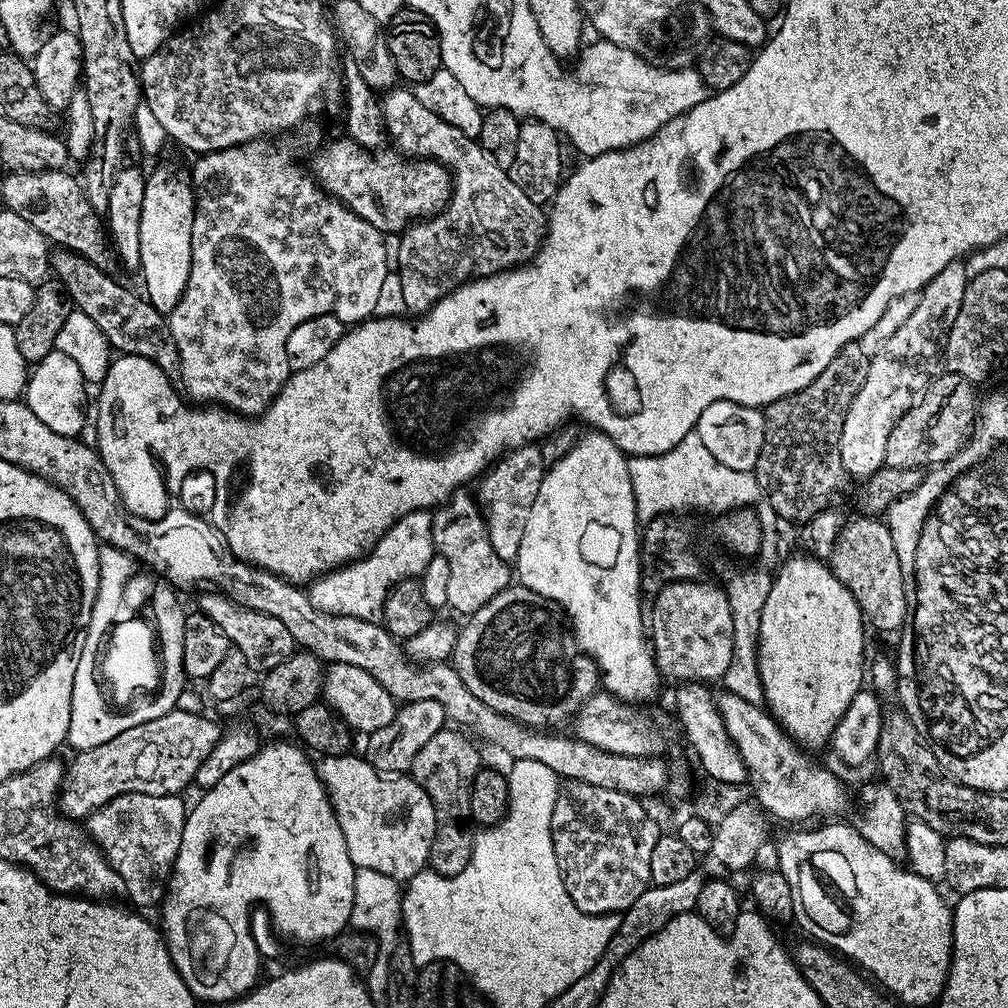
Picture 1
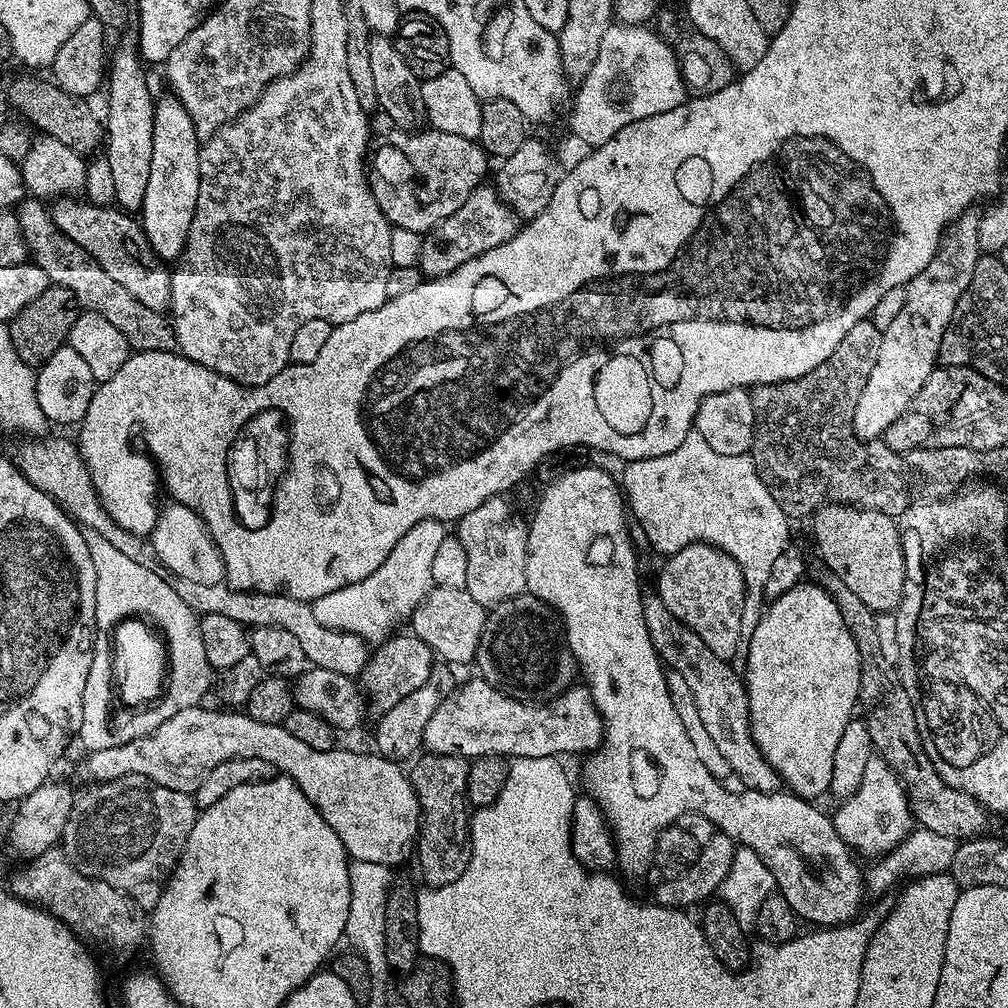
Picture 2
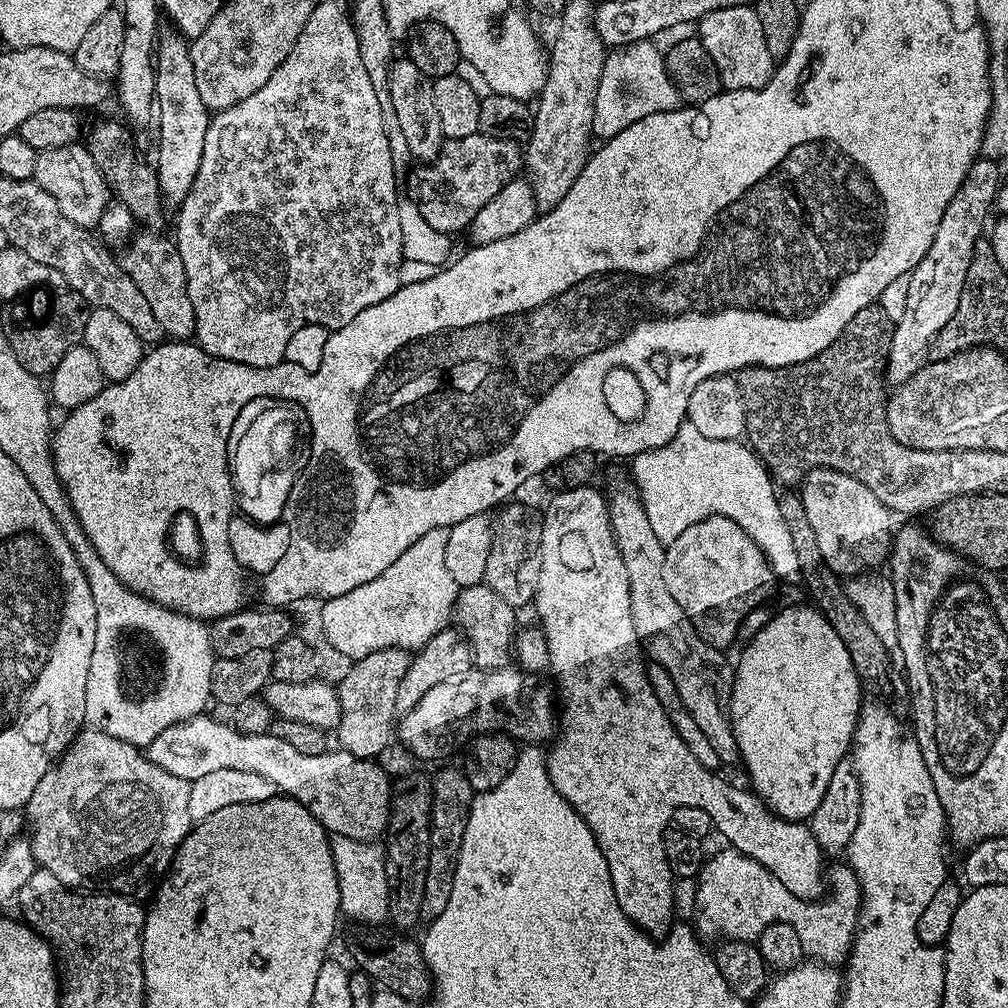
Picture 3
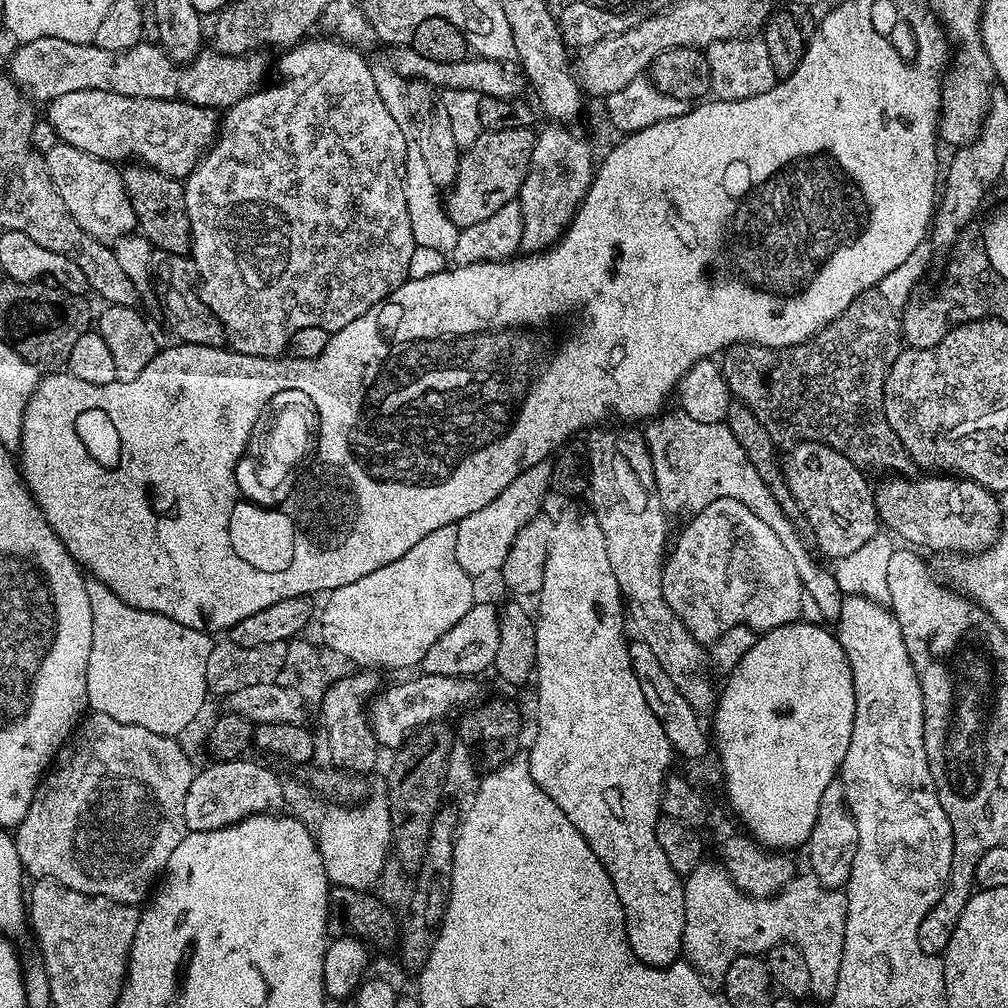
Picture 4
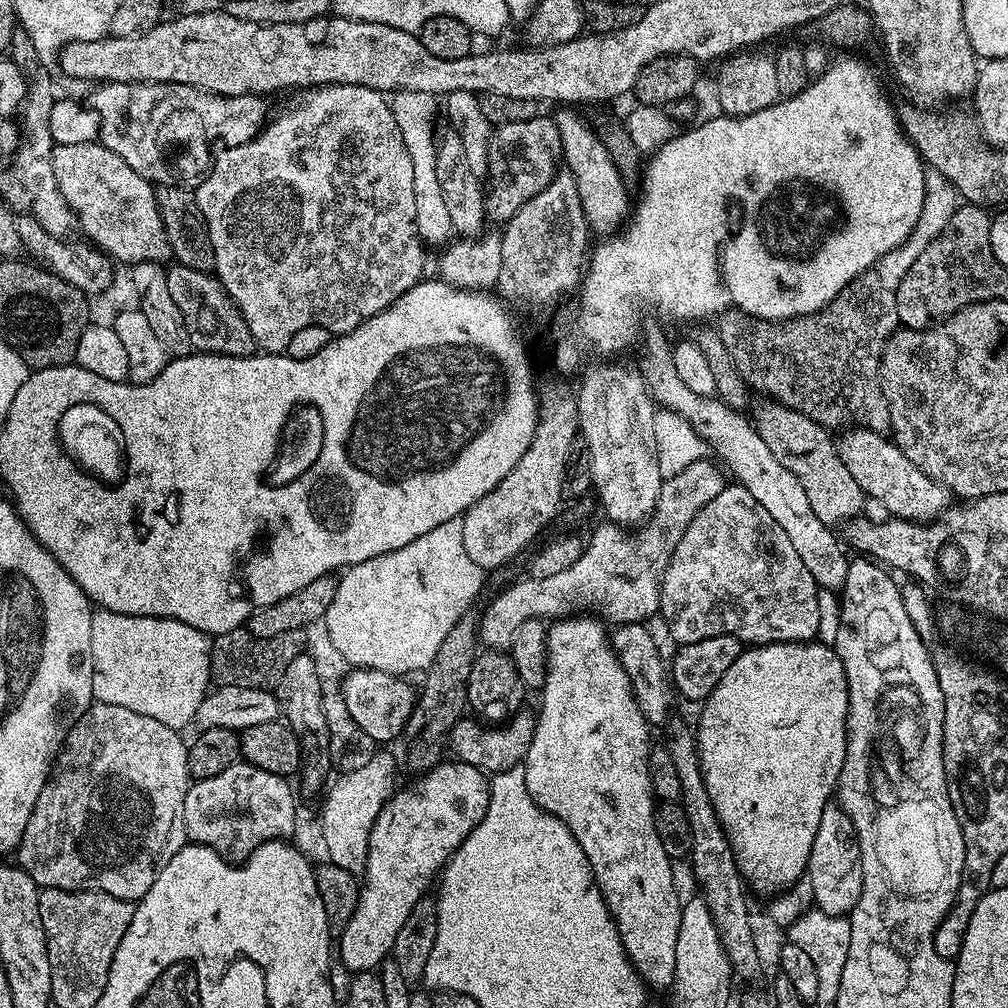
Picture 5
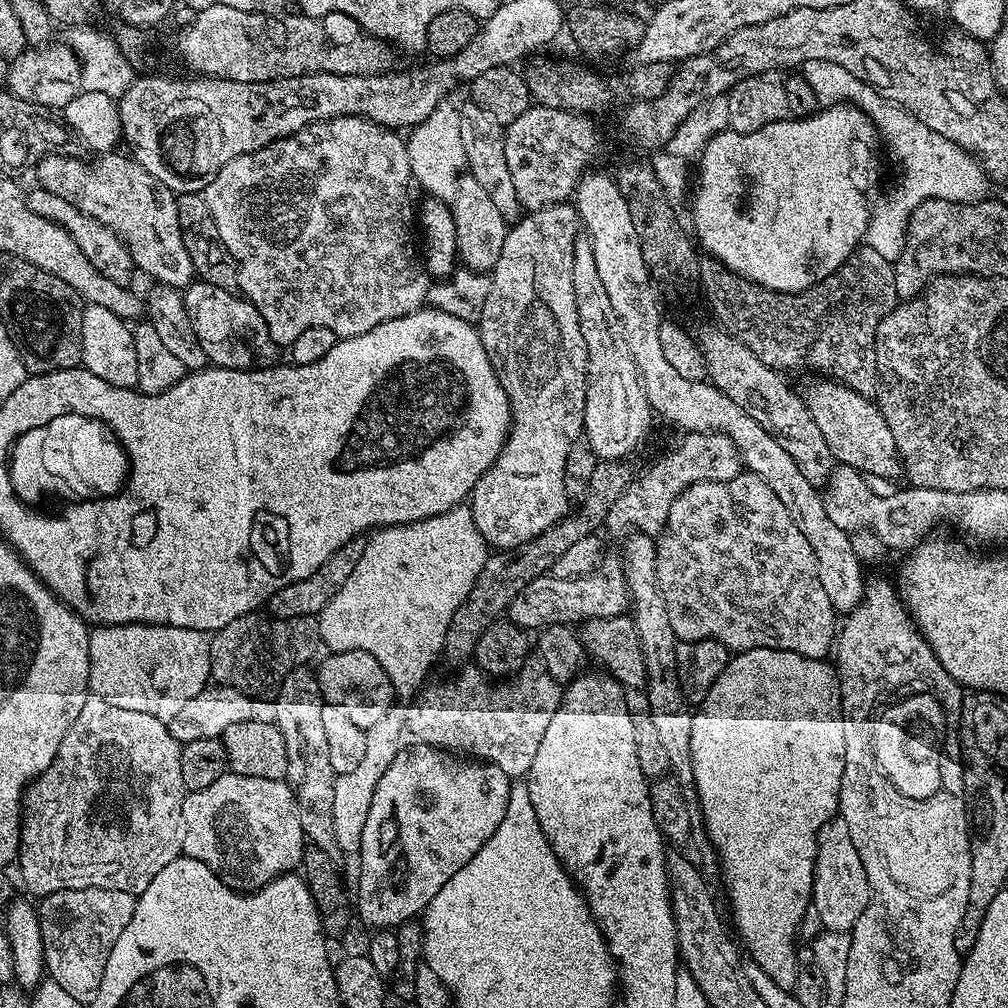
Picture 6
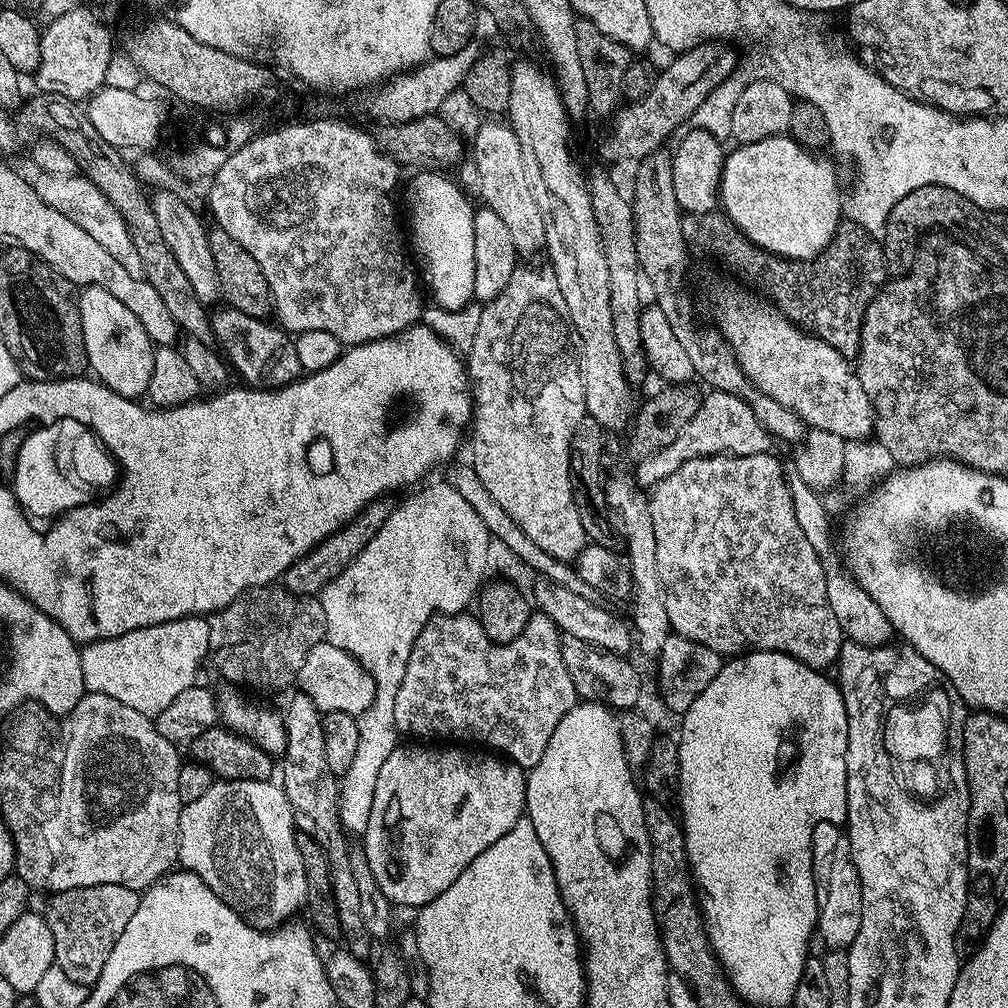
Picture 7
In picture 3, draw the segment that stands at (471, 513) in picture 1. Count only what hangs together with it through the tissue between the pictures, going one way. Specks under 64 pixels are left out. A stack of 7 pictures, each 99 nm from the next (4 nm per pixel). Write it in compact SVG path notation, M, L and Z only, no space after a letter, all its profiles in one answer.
M508 502L495 513L494 527L492 529L492 545L490 546L490 558L486 558L486 574L483 583L488 585L502 602L506 602L512 608L523 609L523 604L531 605L536 598L538 586L538 570L540 569L540 539L542 538L542 516L535 512L528 504L516 504Z

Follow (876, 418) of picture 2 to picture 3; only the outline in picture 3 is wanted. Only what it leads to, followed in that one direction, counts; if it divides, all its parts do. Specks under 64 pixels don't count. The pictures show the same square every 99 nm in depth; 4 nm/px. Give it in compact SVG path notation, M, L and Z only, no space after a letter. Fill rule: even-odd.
M978 158L970 166L962 186L950 198L950 206L938 222L938 231L934 233L934 242L930 250L914 266L908 276L906 290L906 310L902 318L894 322L892 341L888 351L886 380L889 385L898 386L906 382L928 360L928 349L932 340L954 318L962 290L966 286L966 274L974 256L974 246L982 239L983 230L989 223L990 215L996 203L996 191L1002 179L1001 165L995 160ZM985 223L985 224L984 224Z

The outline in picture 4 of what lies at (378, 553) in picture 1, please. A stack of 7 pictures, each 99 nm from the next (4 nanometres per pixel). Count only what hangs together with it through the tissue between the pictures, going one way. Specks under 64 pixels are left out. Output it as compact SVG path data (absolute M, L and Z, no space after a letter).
M456 525L442 526L438 530L430 530L422 542L410 546L402 558L374 570L374 574L366 574L366 578L358 578L358 582L350 582L350 586L338 586L327 593L324 613L319 613L318 624L324 631L324 640L344 660L353 660L356 666L364 670L385 670L384 668L413 668L419 665L420 659L470 610L474 603L472 597L473 577L469 576L462 566L458 566L456 543L458 534Z

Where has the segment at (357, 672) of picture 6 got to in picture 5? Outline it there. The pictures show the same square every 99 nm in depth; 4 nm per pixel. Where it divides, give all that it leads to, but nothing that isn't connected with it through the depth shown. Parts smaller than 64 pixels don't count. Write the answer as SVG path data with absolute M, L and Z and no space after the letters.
M373 668L351 669L352 673L344 680L342 695L350 710L350 718L370 739L377 742L392 742L403 732L406 722L412 717L418 699L417 689L412 689L407 679L394 676L391 672Z

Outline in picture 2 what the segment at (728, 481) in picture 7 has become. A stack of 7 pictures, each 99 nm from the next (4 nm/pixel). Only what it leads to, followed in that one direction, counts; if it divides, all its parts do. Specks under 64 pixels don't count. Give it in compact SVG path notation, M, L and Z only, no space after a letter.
M691 544L667 557L663 563L655 591L670 614L694 630L718 658L731 661L736 654L746 599L744 575L736 559L713 544Z

